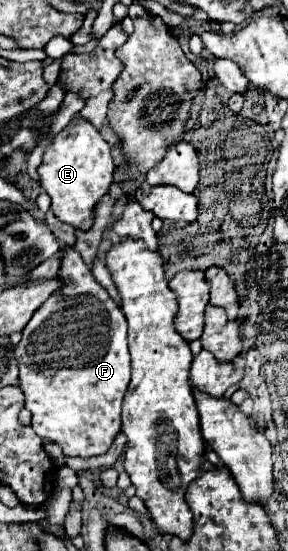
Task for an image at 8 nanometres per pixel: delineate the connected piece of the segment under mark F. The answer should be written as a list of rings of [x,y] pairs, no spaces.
[[[62,248],[60,250],[62,258],[60,258],[60,272],[58,272],[58,280],[62,282],[62,288],[56,290],[36,312],[34,316],[30,318],[30,322],[26,324],[26,328],[22,330],[22,340],[16,348],[16,360],[18,360],[18,368],[20,368],[20,374],[18,374],[18,386],[20,390],[24,392],[26,396],[26,408],[32,412],[32,430],[44,438],[44,440],[50,440],[54,444],[58,444],[62,448],[62,452],[66,456],[80,456],[80,458],[90,458],[90,456],[100,456],[100,454],[106,454],[108,448],[112,446],[116,434],[120,432],[120,412],[122,412],[122,398],[126,394],[126,388],[128,388],[128,382],[130,382],[130,354],[128,354],[128,340],[126,340],[126,320],[124,320],[124,314],[120,310],[120,306],[110,298],[110,294],[106,292],[104,286],[100,286],[96,282],[96,278],[92,276],[90,268],[84,264],[84,260],[80,258],[80,254],[74,250],[74,248]]]

